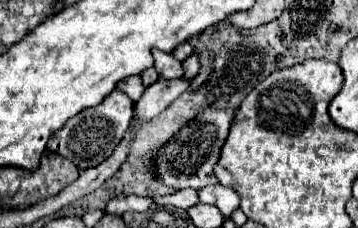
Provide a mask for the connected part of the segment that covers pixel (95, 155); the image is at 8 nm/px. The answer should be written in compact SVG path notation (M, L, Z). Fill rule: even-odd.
M114 88L98 106L78 112L58 132L54 132L54 136L50 136L48 140L48 148L52 152L62 154L68 160L74 160L76 166L84 166L84 168L98 166L114 152L116 144L122 140L132 120L132 106L134 106L132 100L124 92L118 92L118 88Z

